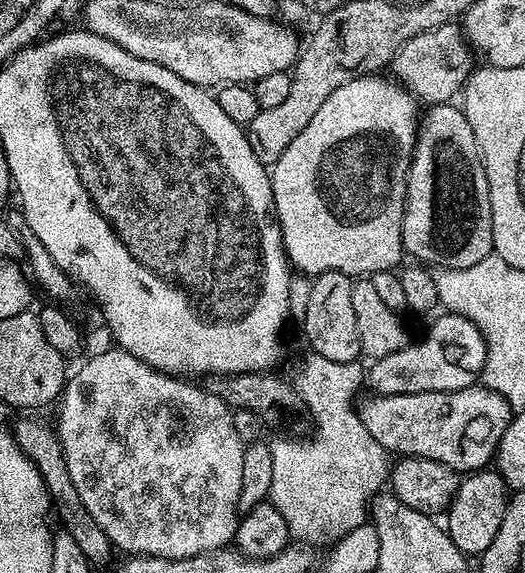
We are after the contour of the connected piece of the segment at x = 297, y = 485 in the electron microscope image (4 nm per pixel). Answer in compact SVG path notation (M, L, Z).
M307 353L303 364L295 371L293 390L299 396L299 402L311 410L315 418L315 436L311 443L307 439L274 439L270 440L273 453L273 479L269 501L281 513L288 526L288 533L292 540L303 545L323 543L326 539L338 541L351 530L368 522L368 503L371 496L384 490L385 484L391 478L393 459L389 452L377 441L373 441L369 429L359 419L356 408L351 407L351 398L355 390L365 383L364 368L359 368L358 362L342 363L329 361L329 357L321 357L314 353Z

